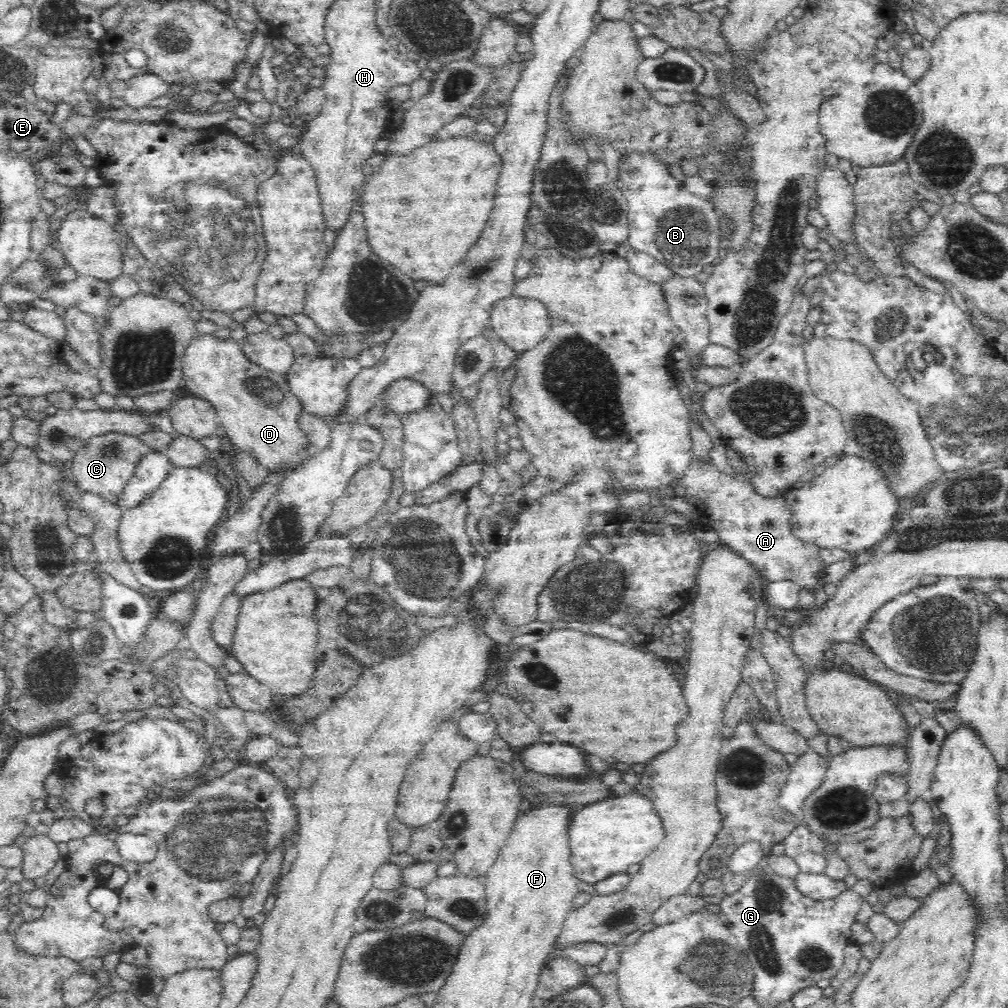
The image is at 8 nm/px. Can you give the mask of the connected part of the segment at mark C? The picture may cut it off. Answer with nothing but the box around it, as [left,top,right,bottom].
[71,432,148,503]

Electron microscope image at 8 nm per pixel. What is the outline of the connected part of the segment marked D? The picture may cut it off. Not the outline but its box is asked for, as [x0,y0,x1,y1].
[182,333,306,471]

